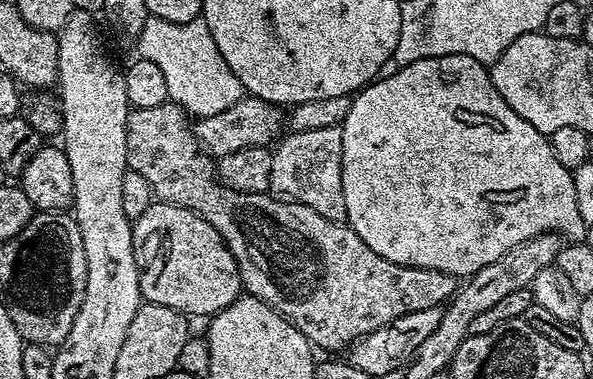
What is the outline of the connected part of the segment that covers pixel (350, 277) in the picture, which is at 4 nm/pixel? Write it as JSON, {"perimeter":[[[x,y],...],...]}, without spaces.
{"perimeter":[[[171,101],[163,103],[162,105],[154,105],[150,109],[138,107],[129,110],[128,120],[126,121],[126,157],[128,158],[129,168],[138,173],[142,173],[142,177],[146,177],[146,181],[150,181],[152,194],[159,202],[173,203],[182,209],[190,209],[194,213],[198,213],[198,217],[210,221],[210,225],[214,225],[214,229],[218,229],[222,241],[228,246],[230,253],[234,257],[234,261],[238,265],[243,290],[249,295],[258,297],[266,305],[273,307],[283,319],[290,320],[296,328],[307,337],[313,348],[320,350],[321,347],[322,350],[328,351],[324,353],[343,352],[352,346],[354,340],[366,337],[370,333],[374,333],[376,329],[382,329],[382,325],[393,323],[398,317],[406,317],[406,313],[418,313],[418,309],[440,307],[441,305],[447,304],[448,300],[456,294],[458,290],[458,279],[455,275],[447,275],[434,269],[418,269],[417,267],[407,267],[406,265],[394,265],[390,261],[386,261],[386,257],[378,257],[378,253],[374,253],[374,249],[370,249],[370,245],[366,245],[366,241],[362,241],[362,237],[358,237],[358,233],[354,233],[351,227],[344,223],[330,221],[326,217],[322,217],[322,213],[314,213],[314,209],[310,209],[306,205],[293,203],[291,199],[277,197],[272,193],[262,191],[245,193],[229,187],[227,183],[218,178],[218,167],[214,162],[213,156],[209,155],[208,152],[201,147],[200,142],[196,140],[193,124],[191,122],[188,124],[188,122],[190,122],[188,112]]]}

